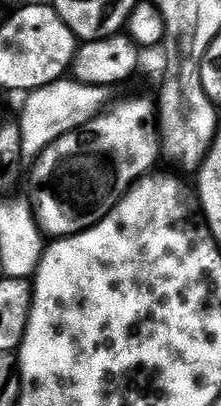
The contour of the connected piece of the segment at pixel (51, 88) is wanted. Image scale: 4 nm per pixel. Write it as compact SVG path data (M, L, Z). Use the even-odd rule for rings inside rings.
M73 78L57 80L29 93L25 97L26 105L22 108L22 116L20 115L23 157L41 157L42 153L60 137L85 128L107 107L106 95L108 95L107 89L97 88L91 84L81 84Z

